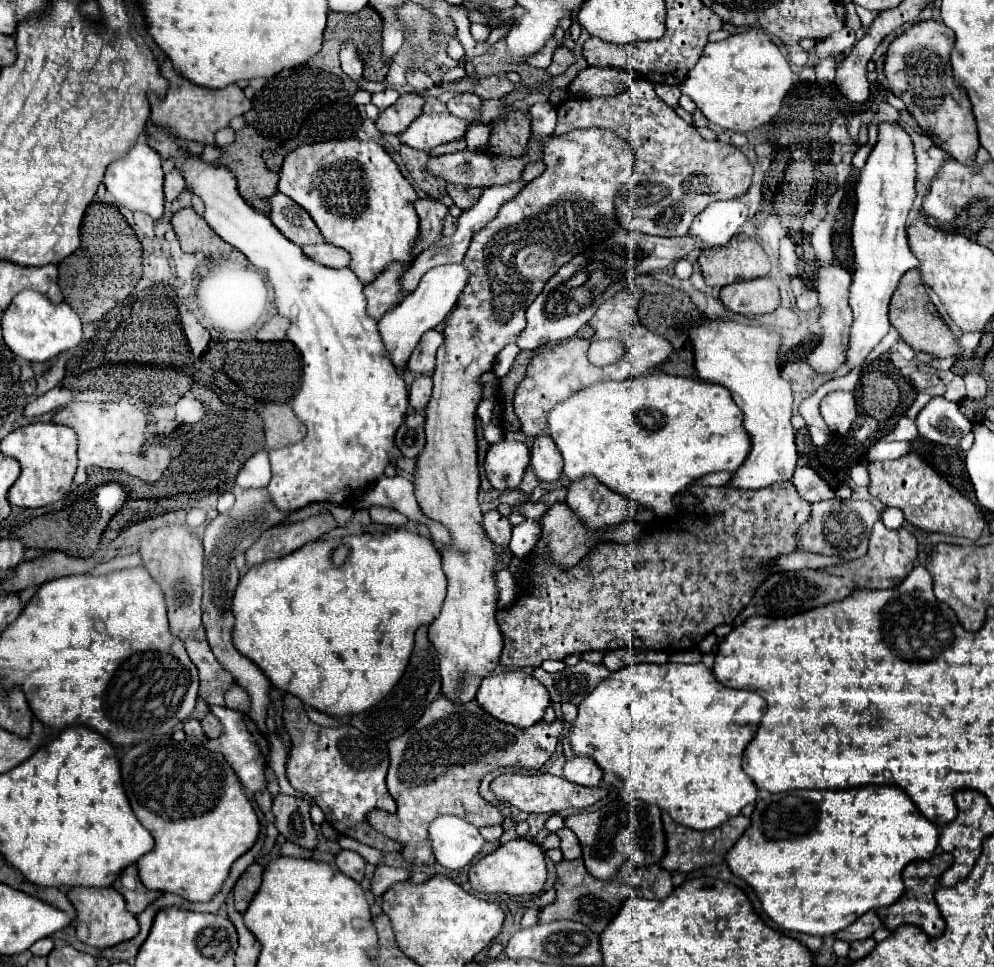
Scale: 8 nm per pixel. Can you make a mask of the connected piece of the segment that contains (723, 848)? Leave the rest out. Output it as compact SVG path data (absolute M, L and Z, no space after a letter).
M662 813L662 823L664 823L664 833L666 833L666 853L660 865L668 871L694 871L694 869L708 867L708 865L720 865L724 861L726 851L736 843L736 839L750 825L750 819L744 815L736 815L728 819L724 825L710 829L710 831L694 831L694 829L682 827L676 821L672 821L668 813Z

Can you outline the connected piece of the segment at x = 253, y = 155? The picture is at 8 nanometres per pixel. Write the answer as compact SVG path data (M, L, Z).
M244 127L236 133L236 141L222 147L222 157L216 161L218 165L228 167L236 179L238 179L238 191L240 195L258 211L270 213L270 203L268 199L278 191L278 173L272 173L266 169L264 161L262 161L262 151L264 151L264 137L258 135L256 129L252 127Z

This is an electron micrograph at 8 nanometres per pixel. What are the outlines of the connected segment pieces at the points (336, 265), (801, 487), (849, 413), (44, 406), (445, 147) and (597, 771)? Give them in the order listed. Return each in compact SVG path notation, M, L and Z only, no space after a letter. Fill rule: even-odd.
M322 243L322 245L306 245L302 247L304 253L314 259L316 263L320 265L326 265L326 267L332 267L332 269L342 269L342 267L348 267L350 263L350 255L348 251L336 247L336 245L330 245L330 243Z
M798 465L796 467L792 483L796 485L802 499L806 499L808 503L818 503L818 501L834 497L834 491L830 489L830 485L826 481L822 481L814 473L814 469L810 469L808 465Z
M844 391L828 393L820 403L820 411L822 411L826 425L840 435L846 435L850 431L850 425L854 423L858 415L854 395L844 393Z
M54 387L52 391L48 391L46 395L38 397L36 401L28 403L28 407L24 409L24 415L26 417L38 417L42 413L48 413L48 411L54 411L58 407L64 407L68 405L70 401L74 399L74 391L66 389L66 387Z
M465 138L462 140L455 140L449 143L441 144L434 148L431 152L431 156L440 156L446 153L452 153L454 151L466 149L467 144Z
M574 755L564 765L564 777L572 783L586 785L586 787L598 787L602 781L602 769L588 757Z

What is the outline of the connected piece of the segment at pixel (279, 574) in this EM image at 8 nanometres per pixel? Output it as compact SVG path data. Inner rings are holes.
M392 529L392 531L376 531L376 533L362 533L362 535L346 535L346 537L336 537L336 539L324 539L324 541L312 541L306 543L304 547L296 549L294 553L288 553L280 559L272 559L272 561L264 561L262 565L250 567L246 571L244 577L240 577L238 587L234 591L234 603L232 603L232 611L236 617L234 623L234 647L248 657L252 663L256 663L266 677L270 679L270 683L286 693L292 693L296 697L300 697L305 705L314 707L320 713L326 715L356 715L362 713L370 707L374 707L380 699L384 699L392 687L400 681L400 675L406 671L408 659L412 655L412 647L414 647L414 633L418 627L422 625L430 625L434 621L434 617L438 615L444 595L446 595L446 575L442 571L442 559L440 559L440 551L434 547L432 539L422 537L418 533L406 531L406 529Z

